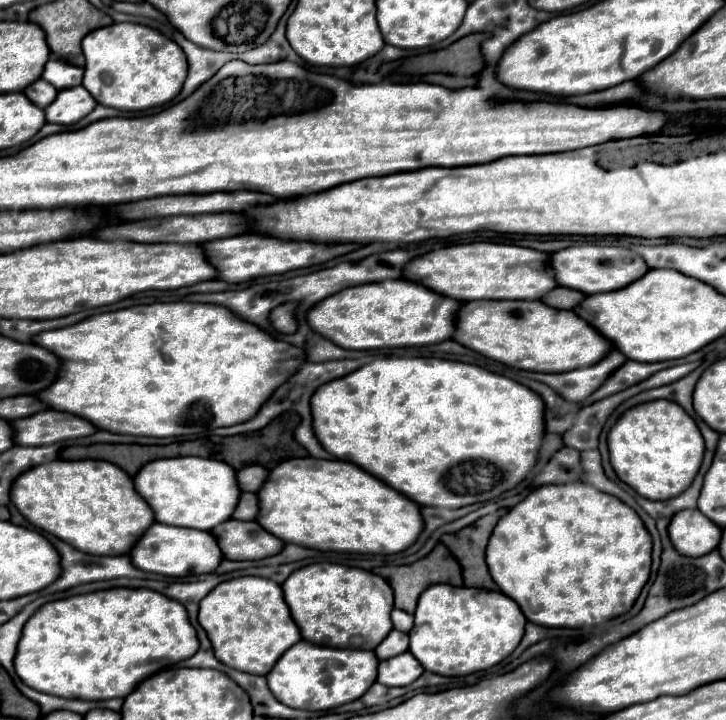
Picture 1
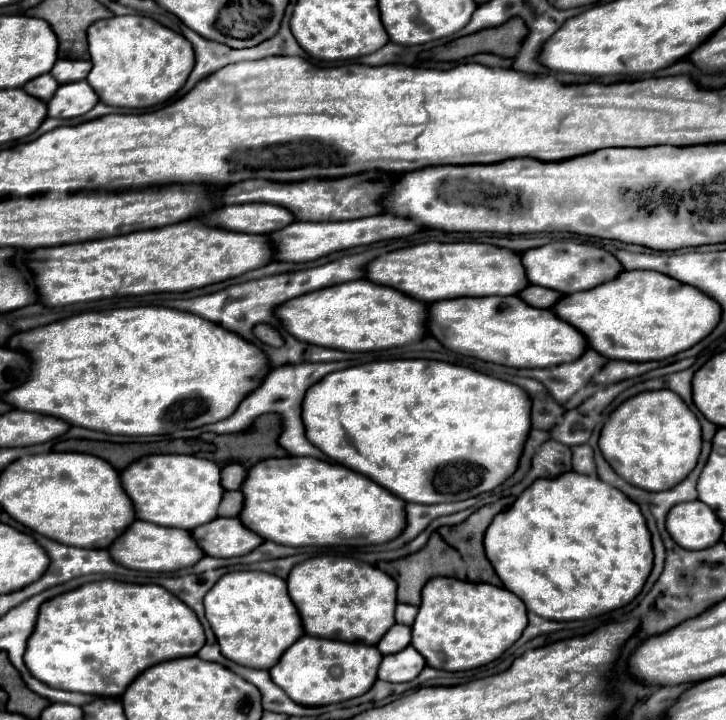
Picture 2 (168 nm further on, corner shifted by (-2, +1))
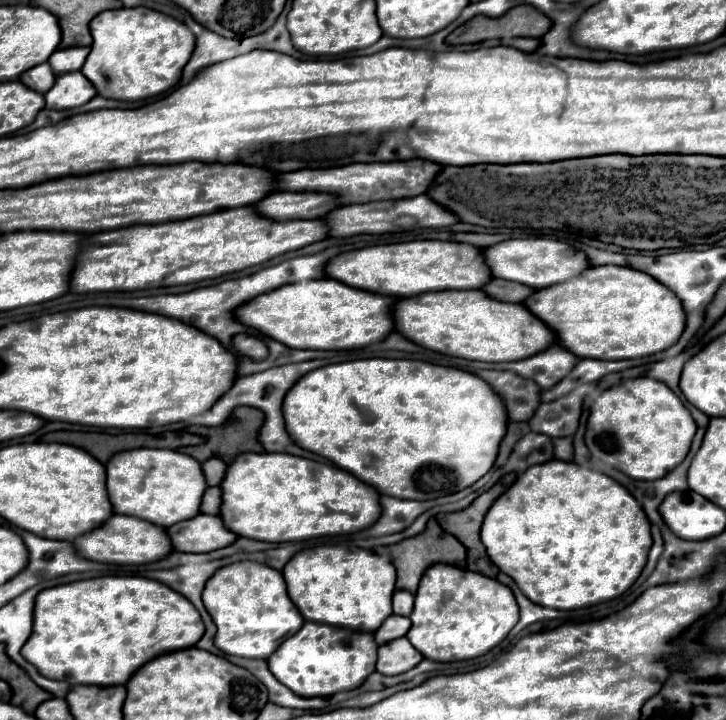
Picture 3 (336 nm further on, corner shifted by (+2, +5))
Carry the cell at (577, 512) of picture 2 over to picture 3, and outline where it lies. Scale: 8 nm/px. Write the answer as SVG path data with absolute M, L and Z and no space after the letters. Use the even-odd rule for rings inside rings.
M551 460L531 466L495 500L483 520L481 542L491 562L511 576L531 602L553 610L577 610L617 598L633 586L651 548L649 528L641 504L619 482L575 462Z

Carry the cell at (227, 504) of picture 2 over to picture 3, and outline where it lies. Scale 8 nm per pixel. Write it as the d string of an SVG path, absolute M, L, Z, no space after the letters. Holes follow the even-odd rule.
M209 488L203 496L203 504L201 510L203 514L219 514L221 508L221 490L219 488Z

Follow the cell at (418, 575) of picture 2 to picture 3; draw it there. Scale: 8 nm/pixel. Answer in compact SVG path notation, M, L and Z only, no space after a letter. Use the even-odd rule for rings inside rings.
M431 518L425 528L425 532L421 532L419 536L413 536L413 538L407 538L399 544L393 544L393 546L383 546L383 548L377 548L375 550L377 554L387 554L393 562L393 566L397 568L397 588L399 590L407 590L411 594L417 592L417 586L419 586L419 580L423 576L423 572L433 566L433 564L453 564L453 566L463 566L465 564L465 548L463 544L451 536L451 534L445 534L435 518Z

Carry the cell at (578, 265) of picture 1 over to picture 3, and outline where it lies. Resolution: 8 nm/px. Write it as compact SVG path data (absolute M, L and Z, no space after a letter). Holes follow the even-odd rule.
M525 238L525 240L505 240L495 246L489 246L483 250L485 262L493 270L495 278L513 280L531 288L549 288L559 282L567 282L573 276L581 274L583 270L591 268L589 258L585 252L577 250L575 246L561 242L561 240L549 240L549 238Z

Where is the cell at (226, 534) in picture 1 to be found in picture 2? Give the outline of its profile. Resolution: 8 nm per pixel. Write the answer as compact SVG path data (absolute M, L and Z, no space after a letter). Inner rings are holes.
M215 518L205 526L193 528L191 536L205 552L205 556L213 558L243 556L263 542L257 534L247 530L237 518Z

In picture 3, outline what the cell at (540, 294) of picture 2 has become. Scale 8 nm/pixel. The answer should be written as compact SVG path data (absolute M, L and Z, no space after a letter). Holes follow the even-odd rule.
M493 278L483 288L483 292L487 292L489 296L493 296L497 300L503 300L503 302L525 302L535 292L535 288L521 286L517 282L505 282L501 278Z

